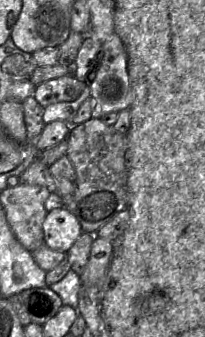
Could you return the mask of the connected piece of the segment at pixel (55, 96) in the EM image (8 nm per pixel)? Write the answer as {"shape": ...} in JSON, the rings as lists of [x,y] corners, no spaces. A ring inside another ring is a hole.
{"shape":[[[72,75],[51,79],[36,86],[33,97],[43,107],[59,102],[76,100],[86,87],[86,83]]]}

